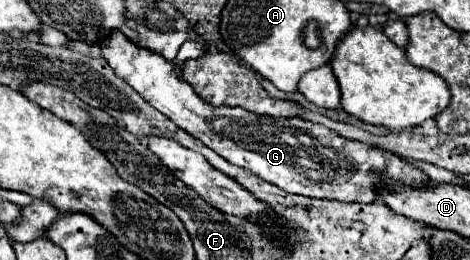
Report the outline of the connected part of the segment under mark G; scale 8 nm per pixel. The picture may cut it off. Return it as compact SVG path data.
M113 34L101 44L101 50L115 74L135 88L135 92L153 108L215 150L229 164L247 168L285 192L337 202L371 204L383 188L395 184L421 188L427 182L425 172L403 158L389 154L387 150L371 148L365 142L339 138L339 134L333 134L333 130L327 130L321 124L311 124L301 118L257 116L245 108L211 106L195 94L175 64L167 62L157 52L135 46L123 38L123 34Z

